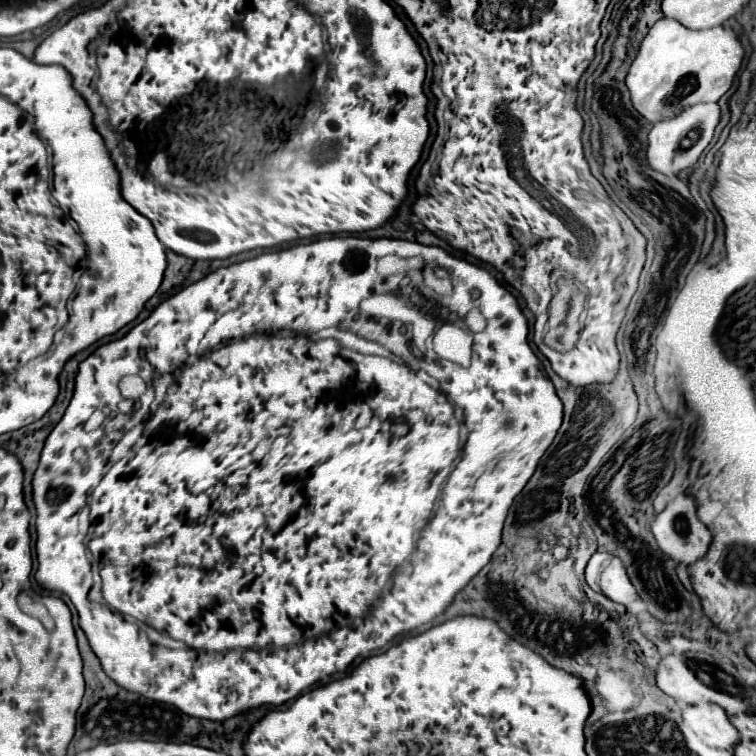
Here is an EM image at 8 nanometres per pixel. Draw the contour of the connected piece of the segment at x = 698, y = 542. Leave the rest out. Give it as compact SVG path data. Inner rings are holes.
M678 496L674 498L654 520L652 524L652 532L654 532L654 538L658 542L658 548L666 554L666 556L672 556L672 560L676 564L684 564L684 566L692 566L696 560L700 560L706 552L708 552L708 546L710 546L710 532L708 528L696 518L696 504L690 496Z

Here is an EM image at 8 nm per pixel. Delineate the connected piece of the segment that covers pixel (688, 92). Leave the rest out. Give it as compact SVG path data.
M662 18L650 28L648 36L644 38L640 52L638 52L636 60L632 62L630 72L626 76L626 86L630 88L634 108L650 124L656 124L660 120L680 114L682 108L688 108L692 104L718 102L730 90L734 76L740 70L742 58L744 58L744 46L732 28L720 24L710 30L692 30L692 28L686 28L684 24L678 24L678 20Z

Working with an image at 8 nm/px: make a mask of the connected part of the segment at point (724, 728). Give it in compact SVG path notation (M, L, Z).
M700 704L700 706L688 706L682 712L686 724L694 728L694 732L712 748L722 750L734 750L734 746L740 740L738 730L726 716L726 712L716 704Z

